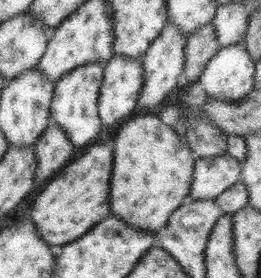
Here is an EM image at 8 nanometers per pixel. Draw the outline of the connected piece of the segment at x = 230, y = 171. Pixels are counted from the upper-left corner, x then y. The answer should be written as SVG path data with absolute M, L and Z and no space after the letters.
M229 154L196 158L188 200L216 199L241 180L241 164Z

